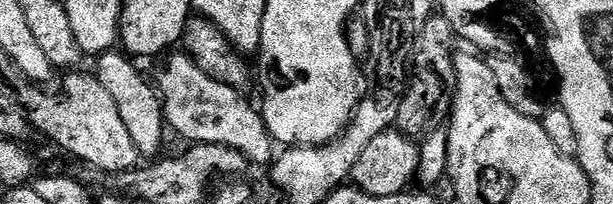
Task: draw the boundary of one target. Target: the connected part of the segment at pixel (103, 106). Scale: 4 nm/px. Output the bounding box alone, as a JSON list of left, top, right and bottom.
[28,71,142,175]

